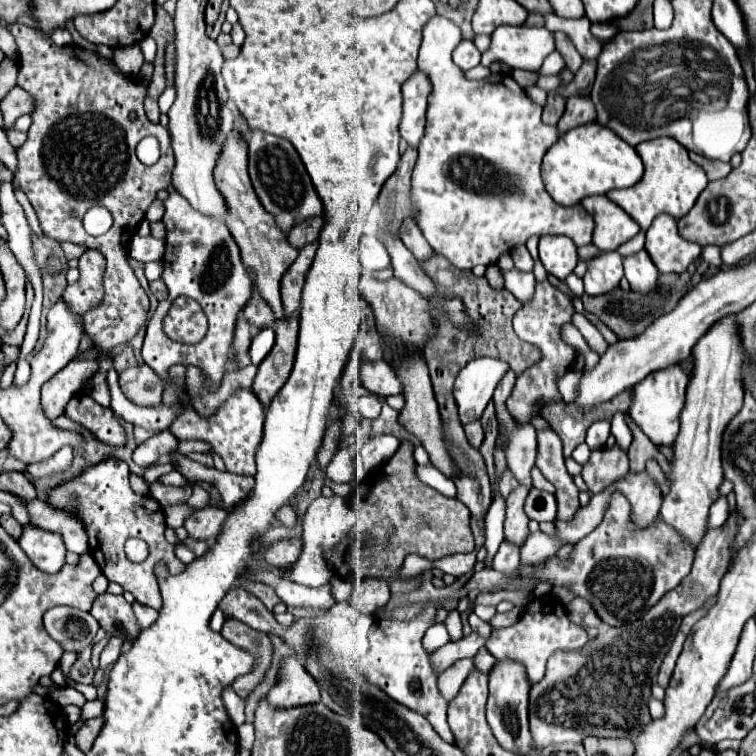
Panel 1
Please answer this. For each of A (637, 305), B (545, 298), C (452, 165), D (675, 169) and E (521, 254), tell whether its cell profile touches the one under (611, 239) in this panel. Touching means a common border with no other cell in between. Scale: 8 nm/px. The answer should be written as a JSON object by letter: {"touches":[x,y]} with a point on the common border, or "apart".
{"A":"apart","B":"apart","C":{"touches":[592,220]},"D":{"touches":[623,210]},"E":"apart"}

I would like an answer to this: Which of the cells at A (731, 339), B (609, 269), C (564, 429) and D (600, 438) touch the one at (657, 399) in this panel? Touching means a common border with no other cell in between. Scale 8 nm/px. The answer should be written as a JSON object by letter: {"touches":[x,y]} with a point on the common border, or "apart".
{"A":{"touches":[680,412]},"B":"apart","C":{"touches":[631,400]},"D":"apart"}

